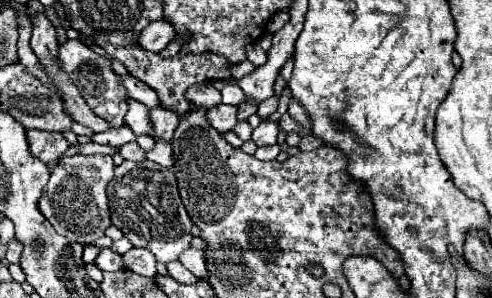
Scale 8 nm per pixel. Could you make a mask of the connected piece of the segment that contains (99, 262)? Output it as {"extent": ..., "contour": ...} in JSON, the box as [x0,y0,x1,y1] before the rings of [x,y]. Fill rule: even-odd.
{"extent":[95,249,123,271],"contour":[[[101,249],[97,259],[95,259],[95,265],[101,271],[121,271],[123,269],[123,257],[111,249]]]}

